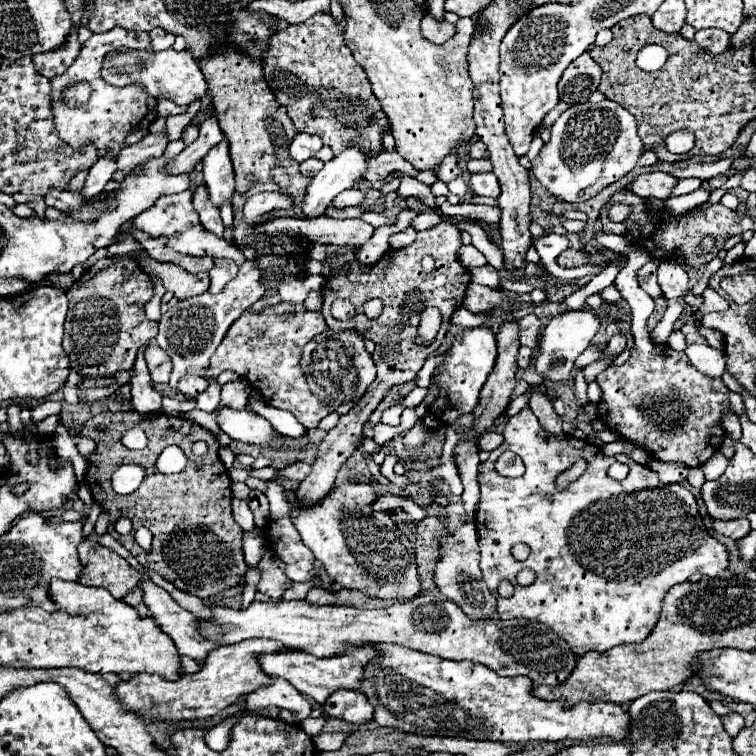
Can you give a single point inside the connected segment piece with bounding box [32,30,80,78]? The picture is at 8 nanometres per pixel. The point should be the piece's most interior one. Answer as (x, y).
(50, 64)

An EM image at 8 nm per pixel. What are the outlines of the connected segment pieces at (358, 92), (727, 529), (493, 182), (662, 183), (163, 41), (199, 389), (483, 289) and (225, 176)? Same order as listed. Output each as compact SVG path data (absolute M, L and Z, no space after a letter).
M314 14L302 24L272 34L268 50L264 52L264 78L276 100L288 110L288 116L298 132L320 136L322 142L334 150L334 154L340 154L348 146L356 146L360 152L376 156L384 152L382 138L384 132L390 130L390 122L380 106L380 100L370 88L366 72L356 64L352 52L344 44L344 26L346 18L336 22L330 14Z
M740 518L740 520L714 520L712 522L712 528L722 534L722 536L730 536L732 540L740 540L744 538L748 532L750 532L750 522L748 518Z
M492 172L472 174L470 176L470 186L472 186L474 194L478 194L478 196L490 196L490 198L500 196L500 182Z
M644 172L634 178L634 194L642 198L660 198L668 200L672 190L676 188L678 180L666 172Z
M154 28L154 30L150 32L150 38L152 38L154 50L160 52L160 50L168 50L168 48L174 44L174 38L176 38L176 36L168 34L168 32L162 30L162 28Z
M186 374L180 382L178 382L178 390L184 392L184 394L190 394L190 396L198 396L206 390L208 386L208 380L206 378L200 378L200 376L194 376L194 374Z
M470 284L464 296L464 308L480 314L484 310L492 310L496 306L504 304L504 292L502 290L494 290L488 286L480 286L480 284Z
M222 138L206 156L204 156L204 184L210 190L210 200L220 206L234 194L234 170L230 162L228 140Z

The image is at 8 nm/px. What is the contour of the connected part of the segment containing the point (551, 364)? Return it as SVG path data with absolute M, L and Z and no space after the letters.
M566 310L558 316L554 316L550 320L550 324L542 330L542 338L540 338L540 348L538 354L534 358L534 366L536 370L548 378L548 380L566 380L570 376L570 370L574 368L576 358L590 346L590 340L596 336L596 332L600 330L602 320L592 312L592 310Z

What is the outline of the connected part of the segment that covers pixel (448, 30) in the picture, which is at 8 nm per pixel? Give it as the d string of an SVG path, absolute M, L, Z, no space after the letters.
M426 14L422 20L422 34L434 44L444 44L456 34L456 26L446 20L436 20L432 14Z

